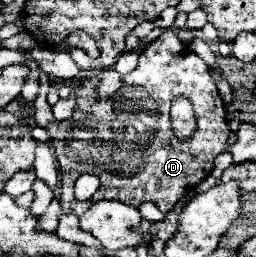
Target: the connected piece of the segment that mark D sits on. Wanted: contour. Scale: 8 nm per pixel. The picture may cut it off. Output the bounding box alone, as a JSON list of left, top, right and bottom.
[52,30,230,216]

